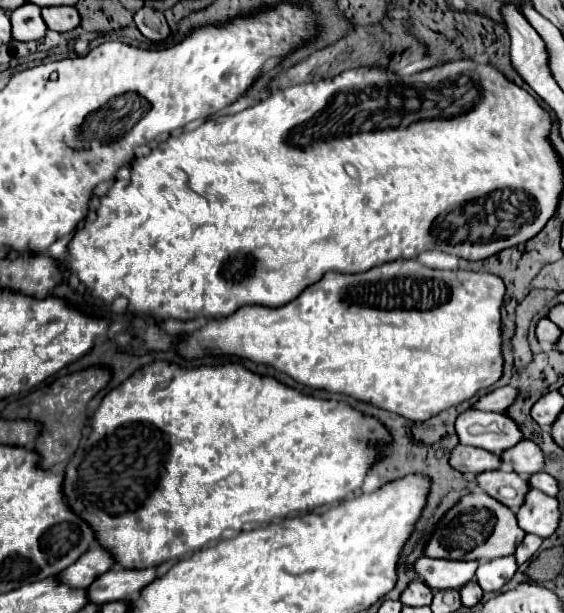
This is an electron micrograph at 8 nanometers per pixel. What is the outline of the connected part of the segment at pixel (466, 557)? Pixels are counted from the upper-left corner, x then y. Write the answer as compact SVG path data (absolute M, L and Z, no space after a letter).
M473 487L469 495L465 495L455 509L451 509L443 525L439 525L437 531L437 543L435 535L427 545L427 557L439 557L439 559L457 559L457 561L491 561L497 557L513 555L517 545L523 543L525 531L517 523L517 515L507 509L507 505L501 505L497 499L489 497L483 489Z

